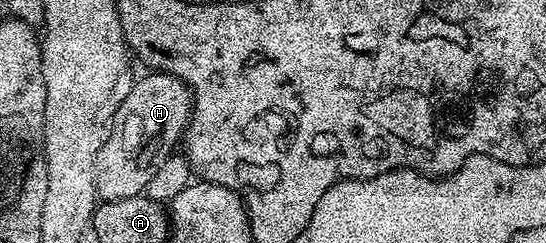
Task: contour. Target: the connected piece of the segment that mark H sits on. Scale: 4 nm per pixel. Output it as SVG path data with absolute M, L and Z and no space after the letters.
M154 71L146 73L146 75L143 78L138 77L134 81L131 92L127 94L126 99L116 110L113 125L95 158L97 195L100 201L110 202L142 195L148 180L151 180L152 173L159 168L167 155L178 147L189 124L193 111L193 95L189 87L173 74Z

